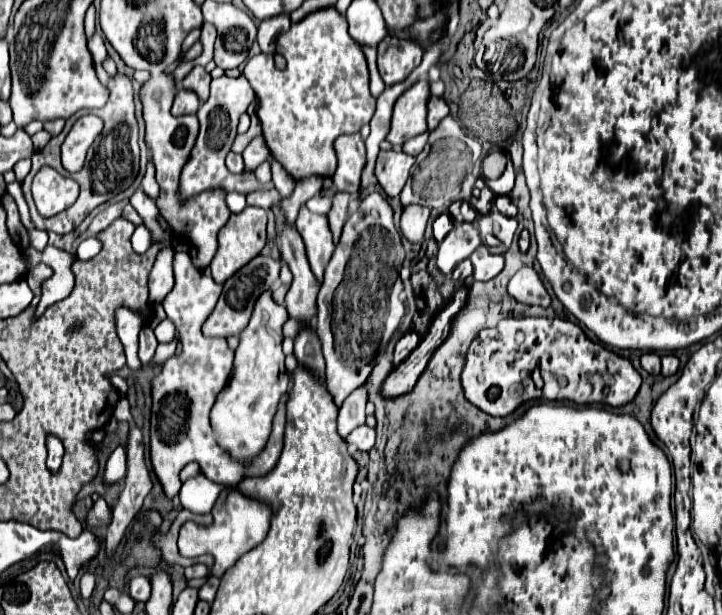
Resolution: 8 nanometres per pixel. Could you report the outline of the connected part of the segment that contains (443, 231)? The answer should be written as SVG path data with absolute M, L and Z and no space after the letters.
M448 213L440 215L440 217L434 221L434 239L440 243L440 241L442 241L450 231L452 231L452 227L454 227L452 217L450 217Z

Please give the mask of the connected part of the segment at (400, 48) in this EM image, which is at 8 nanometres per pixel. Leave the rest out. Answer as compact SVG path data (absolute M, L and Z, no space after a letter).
M388 35L378 45L378 71L386 85L394 85L404 81L422 59L422 47L414 41L394 39Z

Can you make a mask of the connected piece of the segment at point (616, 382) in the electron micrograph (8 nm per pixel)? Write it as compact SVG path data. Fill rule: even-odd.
M558 317L504 319L492 329L482 329L468 349L466 365L462 371L462 387L466 399L492 417L506 417L514 413L522 403L532 399L622 407L636 397L640 385L642 377L632 367L630 359L620 357L600 343L590 341L578 325ZM536 369L544 381L544 387L540 389L532 381L532 373ZM490 387L500 389L494 401L488 399Z

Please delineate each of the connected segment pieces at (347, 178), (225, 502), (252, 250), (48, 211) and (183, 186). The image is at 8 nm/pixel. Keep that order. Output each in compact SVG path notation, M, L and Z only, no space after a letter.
M358 133L344 135L336 139L336 155L338 155L338 169L332 177L334 187L338 191L346 191L356 195L360 191L360 177L364 171L366 161L366 147Z
M224 487L212 509L212 515L214 515L214 523L208 527L196 525L192 521L184 523L180 527L178 549L184 557L198 557L198 555L210 553L214 557L214 575L222 577L226 573L226 569L230 569L238 561L240 555L248 553L258 543L264 541L264 537L270 529L272 513L270 513L268 503L244 495L238 487Z
M246 207L242 213L230 215L228 223L224 225L224 229L220 229L218 253L214 255L214 259L210 263L212 279L216 283L226 281L240 267L244 267L250 259L254 259L262 251L264 245L266 245L266 211L264 209L260 209L260 207Z
M42 167L32 183L32 197L38 213L44 217L54 217L68 209L78 197L78 183L62 177L52 167Z
M240 75L238 79L212 79L212 91L210 91L210 99L206 103L200 105L198 109L198 119L200 119L200 135L196 139L196 145L190 153L188 163L182 169L180 175L180 189L178 189L178 197L188 201L208 189L224 189L226 193L230 191L238 191L238 193L250 193L250 191L270 191L274 189L272 181L270 183L260 183L256 179L254 171L245 171L240 175L232 175L226 165L224 159L230 151L232 139L236 135L236 125L239 123L240 115L248 109L250 103L254 101L254 91L248 85L248 79L244 75Z

